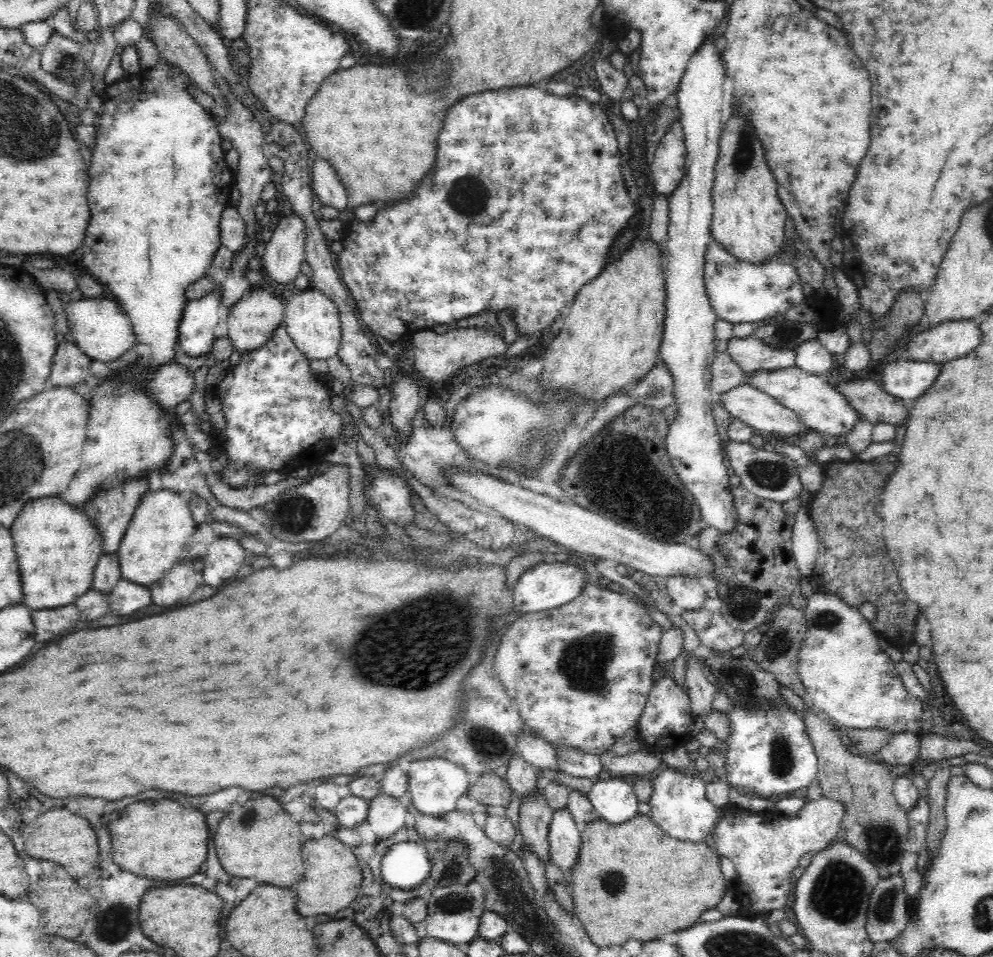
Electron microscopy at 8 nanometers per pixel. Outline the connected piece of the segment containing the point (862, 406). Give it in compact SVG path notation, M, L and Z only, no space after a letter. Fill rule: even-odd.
M843 379L835 389L862 419L874 424L886 422L894 426L905 422L907 410L900 404L901 400L886 394L871 379Z

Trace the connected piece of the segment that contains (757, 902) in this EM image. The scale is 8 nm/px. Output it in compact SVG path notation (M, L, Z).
M821 797L817 801L805 801L803 807L792 818L782 816L779 821L772 821L755 812L742 812L747 815L740 816L740 814L733 814L729 811L718 822L716 842L713 842L713 848L717 854L724 854L735 864L736 890L748 894L738 896L742 912L746 912L743 916L766 916L772 910L784 908L790 884L793 882L793 879L790 878L790 871L798 866L798 859L804 854L818 852L831 844L832 838L841 829L842 813L843 808L837 802Z

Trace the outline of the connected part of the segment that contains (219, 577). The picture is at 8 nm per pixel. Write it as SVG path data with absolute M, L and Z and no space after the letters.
M226 537L216 539L203 557L204 584L216 588L224 580L234 576L244 562L245 553L236 539Z

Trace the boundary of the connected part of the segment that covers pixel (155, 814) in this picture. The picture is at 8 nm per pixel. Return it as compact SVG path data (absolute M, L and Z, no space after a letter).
M144 800L126 806L108 830L112 836L114 862L128 872L154 880L188 878L200 870L206 858L208 830L204 816L174 800Z

